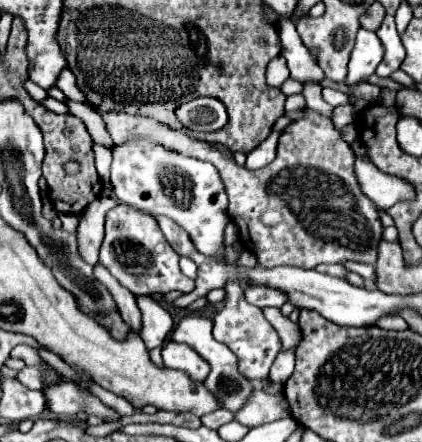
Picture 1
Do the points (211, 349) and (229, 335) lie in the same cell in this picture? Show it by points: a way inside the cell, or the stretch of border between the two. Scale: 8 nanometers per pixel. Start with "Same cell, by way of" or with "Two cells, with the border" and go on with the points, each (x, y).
Two cells, with the border (212, 318), (214, 322), (212, 333), (215, 340), (224, 344), (227, 348), (231, 349), (231, 352), (235, 353), (237, 368), (243, 375)

